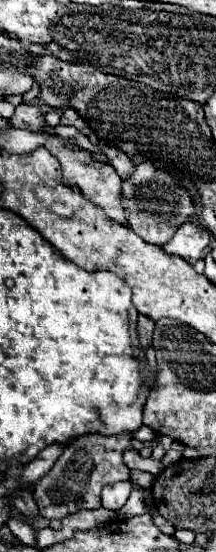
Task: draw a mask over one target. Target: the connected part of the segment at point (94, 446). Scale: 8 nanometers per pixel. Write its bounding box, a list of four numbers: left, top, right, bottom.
[34,433,132,519]

